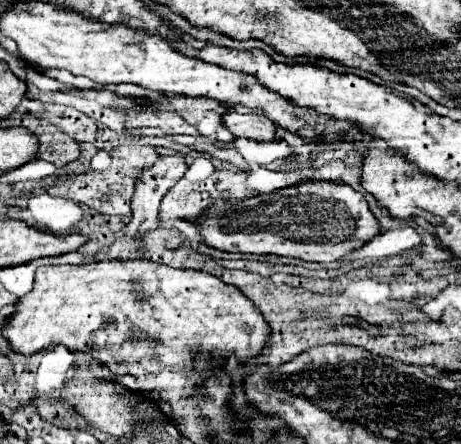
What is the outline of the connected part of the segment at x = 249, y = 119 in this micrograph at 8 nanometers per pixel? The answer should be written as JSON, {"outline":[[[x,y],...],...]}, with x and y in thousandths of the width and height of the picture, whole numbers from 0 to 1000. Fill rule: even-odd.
{"outline":[[[492,248],[484,261],[484,284],[505,306],[527,306],[540,315],[562,320],[592,320],[597,315],[597,279],[579,270],[570,257],[549,257],[540,248]]]}

